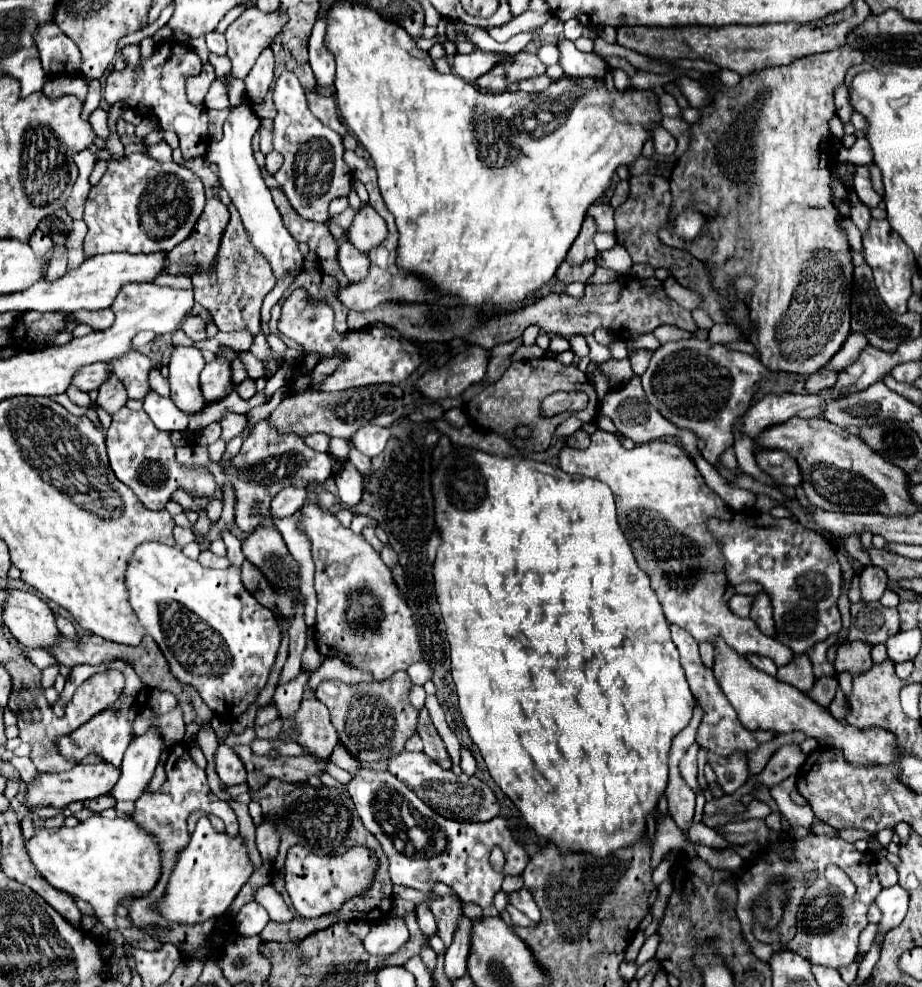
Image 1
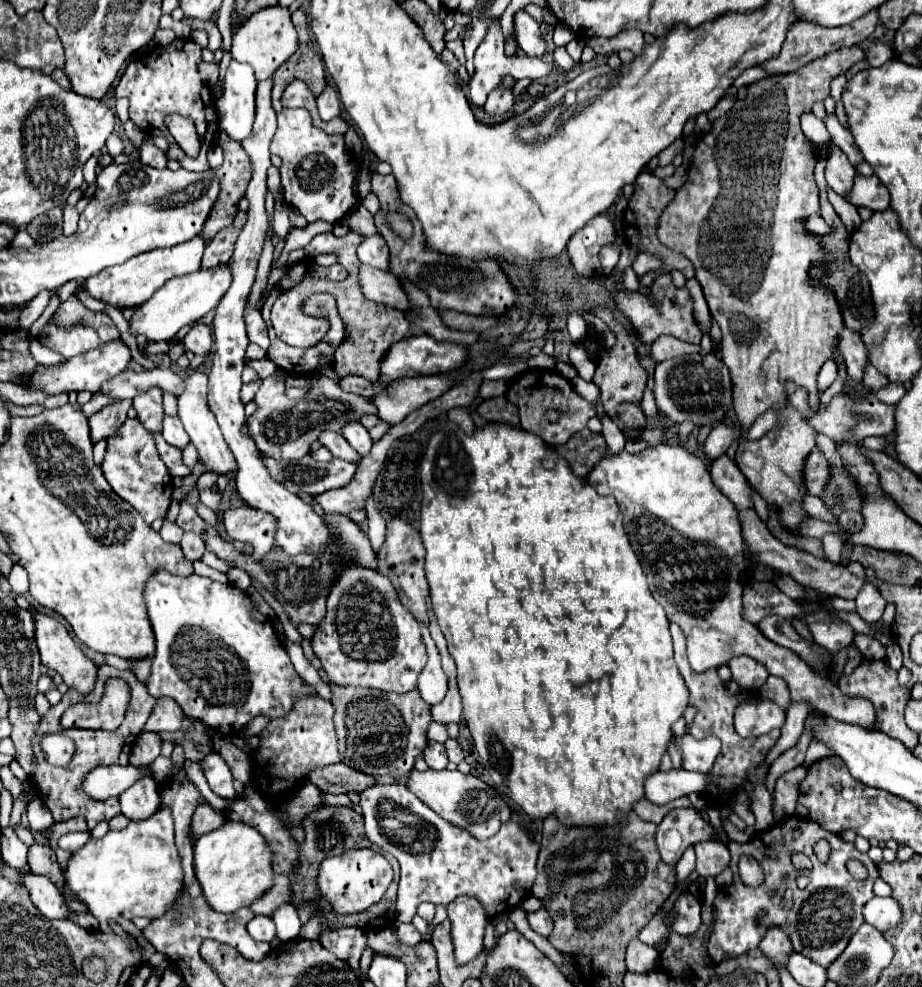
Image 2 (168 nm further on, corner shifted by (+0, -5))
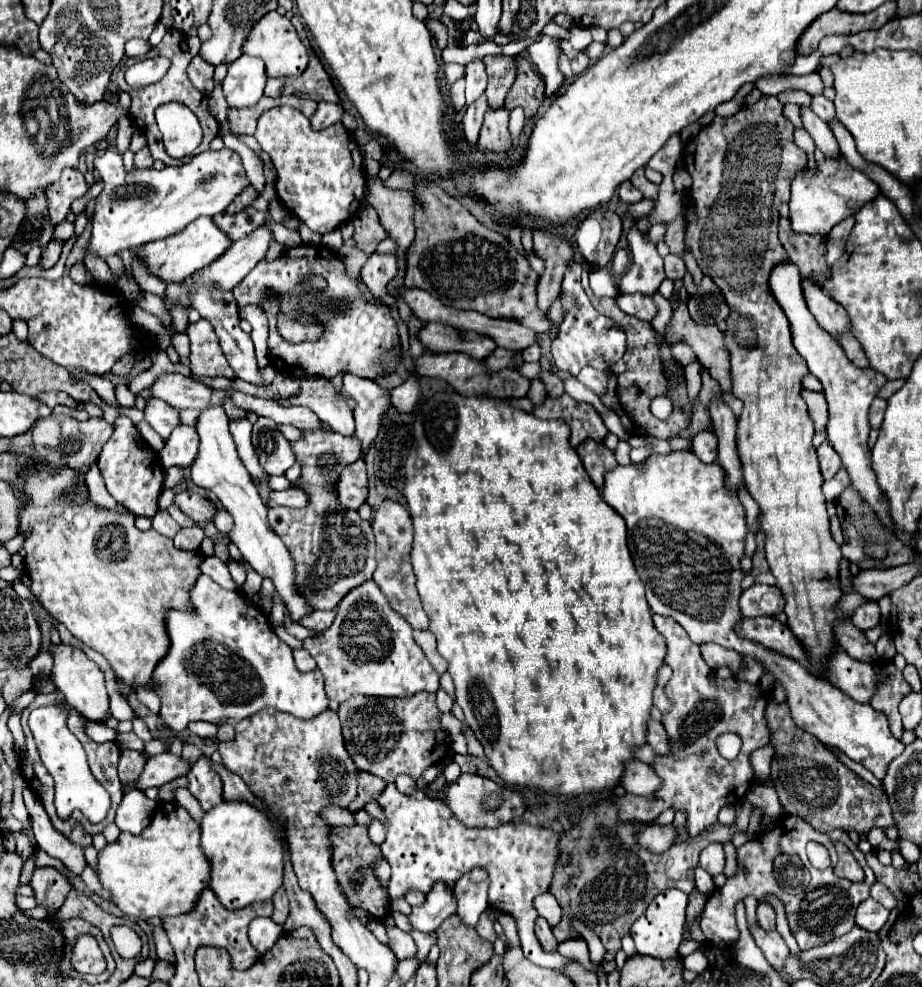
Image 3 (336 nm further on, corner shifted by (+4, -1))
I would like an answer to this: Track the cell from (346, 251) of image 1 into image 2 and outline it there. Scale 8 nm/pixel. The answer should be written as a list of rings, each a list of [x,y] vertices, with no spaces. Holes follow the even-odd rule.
[[[361,265],[359,267],[359,285],[361,285],[363,295],[375,303],[383,303],[387,307],[401,309],[401,311],[409,309],[409,301],[407,301],[407,295],[403,291],[401,283],[389,271]]]

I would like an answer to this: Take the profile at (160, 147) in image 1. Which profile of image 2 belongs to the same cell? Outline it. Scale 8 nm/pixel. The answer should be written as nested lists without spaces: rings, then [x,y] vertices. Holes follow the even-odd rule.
[[[151,137],[143,139],[143,145],[141,145],[141,163],[157,167],[157,169],[165,169],[167,167],[167,155],[165,155],[165,151],[161,151],[159,147],[155,147],[155,143],[153,143]]]

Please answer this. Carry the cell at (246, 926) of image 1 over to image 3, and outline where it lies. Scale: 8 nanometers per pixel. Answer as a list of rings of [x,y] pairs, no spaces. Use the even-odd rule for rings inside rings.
[[[257,917],[249,925],[249,941],[259,951],[259,955],[265,955],[277,943],[281,933],[283,927],[269,917]]]

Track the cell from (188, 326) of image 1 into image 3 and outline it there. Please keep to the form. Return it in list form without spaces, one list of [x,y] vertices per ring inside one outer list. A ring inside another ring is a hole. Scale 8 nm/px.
[[[199,319],[187,327],[187,335],[191,341],[191,373],[193,375],[207,375],[207,377],[227,377],[235,379],[235,371],[227,363],[215,329],[207,319]]]

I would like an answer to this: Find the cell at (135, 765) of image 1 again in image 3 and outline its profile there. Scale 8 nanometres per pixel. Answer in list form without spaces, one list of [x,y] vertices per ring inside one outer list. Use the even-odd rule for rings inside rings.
[[[143,791],[125,793],[125,797],[117,809],[115,823],[123,833],[139,835],[151,823],[155,807],[157,807],[157,801],[147,799]]]

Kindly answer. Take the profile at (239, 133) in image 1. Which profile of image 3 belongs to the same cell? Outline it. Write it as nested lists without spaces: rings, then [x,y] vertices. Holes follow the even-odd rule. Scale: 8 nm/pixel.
[[[243,55],[229,65],[229,73],[223,81],[223,93],[229,107],[251,107],[263,97],[267,73],[265,63],[259,57]]]

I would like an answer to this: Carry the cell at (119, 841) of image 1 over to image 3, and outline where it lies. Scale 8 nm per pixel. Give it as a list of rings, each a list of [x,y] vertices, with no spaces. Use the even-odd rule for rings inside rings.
[[[169,801],[163,803],[163,809],[155,811],[151,825],[139,837],[121,833],[115,843],[107,845],[99,853],[97,877],[101,885],[113,893],[115,905],[121,909],[123,915],[131,919],[151,919],[151,917],[167,917],[167,915],[185,915],[195,909],[201,891],[209,887],[211,881],[211,863],[201,849],[199,835],[201,835],[199,823],[187,813],[187,809]]]

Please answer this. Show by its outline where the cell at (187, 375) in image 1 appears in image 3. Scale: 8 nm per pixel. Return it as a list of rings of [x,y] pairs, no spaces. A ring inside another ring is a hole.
[[[213,407],[213,409],[203,409],[199,423],[197,423],[197,433],[201,437],[199,453],[195,463],[191,465],[191,479],[195,485],[213,491],[217,499],[223,503],[225,511],[231,513],[233,517],[233,529],[227,533],[227,537],[239,547],[243,559],[261,575],[269,577],[275,585],[275,591],[283,599],[293,623],[299,623],[305,615],[313,613],[313,607],[309,607],[307,599],[299,593],[295,587],[295,561],[281,541],[281,537],[271,529],[267,521],[267,507],[263,499],[259,497],[257,487],[251,481],[251,475],[247,473],[245,465],[241,463],[231,431],[229,431],[229,417],[225,415],[223,407]]]

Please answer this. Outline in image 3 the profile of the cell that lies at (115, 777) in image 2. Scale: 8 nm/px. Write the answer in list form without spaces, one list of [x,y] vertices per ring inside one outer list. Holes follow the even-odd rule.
[[[161,753],[155,757],[149,757],[145,763],[143,773],[139,775],[139,789],[145,791],[147,787],[163,787],[165,783],[171,783],[183,775],[187,775],[191,765],[173,753]]]

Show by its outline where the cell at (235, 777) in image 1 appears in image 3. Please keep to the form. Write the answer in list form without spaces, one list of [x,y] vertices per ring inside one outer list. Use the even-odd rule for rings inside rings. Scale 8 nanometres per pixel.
[[[203,755],[191,769],[191,773],[187,775],[187,789],[191,791],[191,795],[199,801],[199,805],[209,811],[215,805],[219,805],[219,801],[223,801],[223,789],[221,789],[221,781],[217,773],[211,773],[211,767],[207,765],[207,757]]]

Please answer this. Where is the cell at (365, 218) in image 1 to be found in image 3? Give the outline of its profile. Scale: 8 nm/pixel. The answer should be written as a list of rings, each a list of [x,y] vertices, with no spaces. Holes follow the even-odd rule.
[[[373,253],[369,261],[361,269],[361,281],[367,285],[367,289],[373,293],[375,299],[379,299],[383,305],[395,305],[395,299],[387,293],[387,283],[397,273],[397,261],[395,255],[379,255]]]

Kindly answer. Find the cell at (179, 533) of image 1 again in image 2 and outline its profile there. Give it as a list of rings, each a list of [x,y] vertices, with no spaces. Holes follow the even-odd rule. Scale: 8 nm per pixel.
[[[165,519],[163,529],[161,529],[161,537],[163,537],[165,541],[169,541],[169,543],[179,543],[181,537],[183,537],[183,531],[181,531],[175,523],[169,523],[169,521]]]

